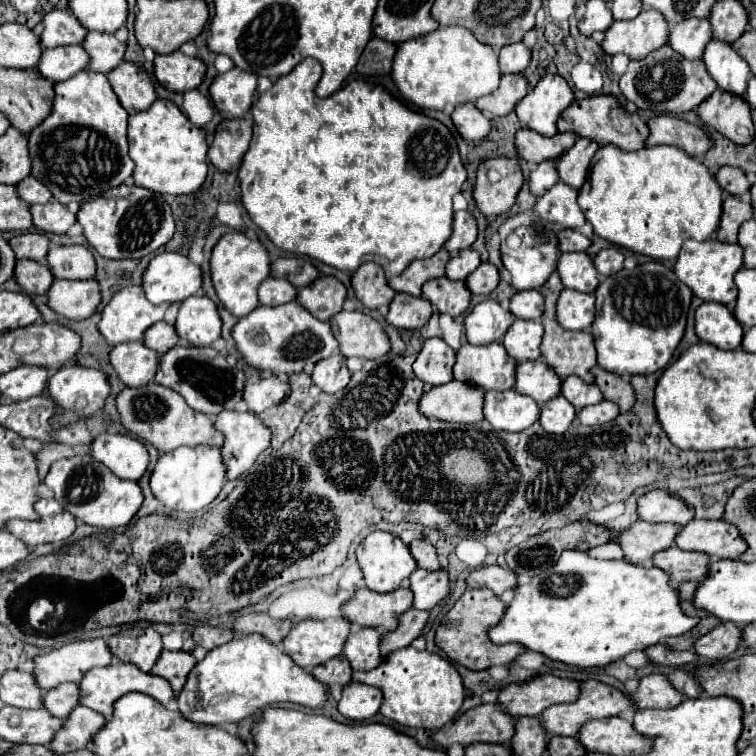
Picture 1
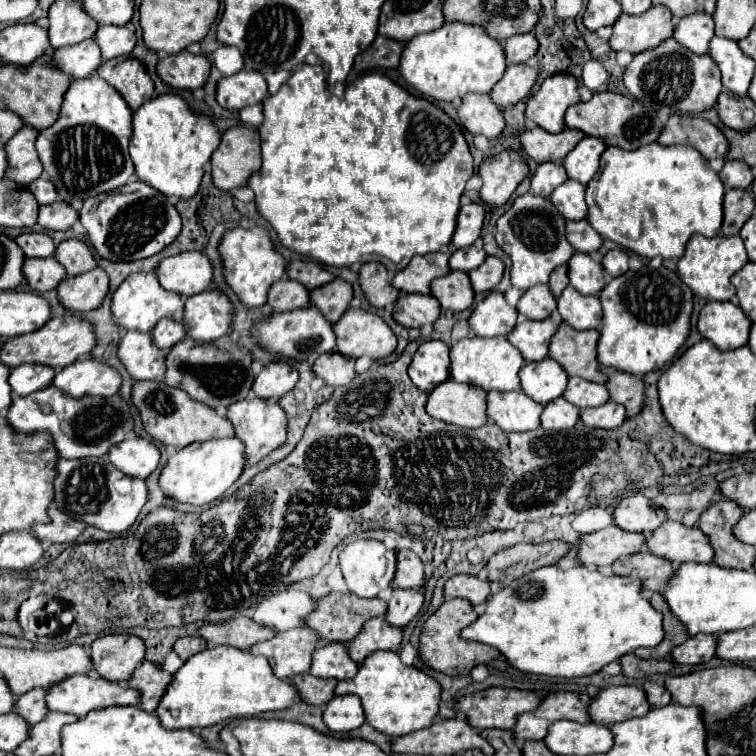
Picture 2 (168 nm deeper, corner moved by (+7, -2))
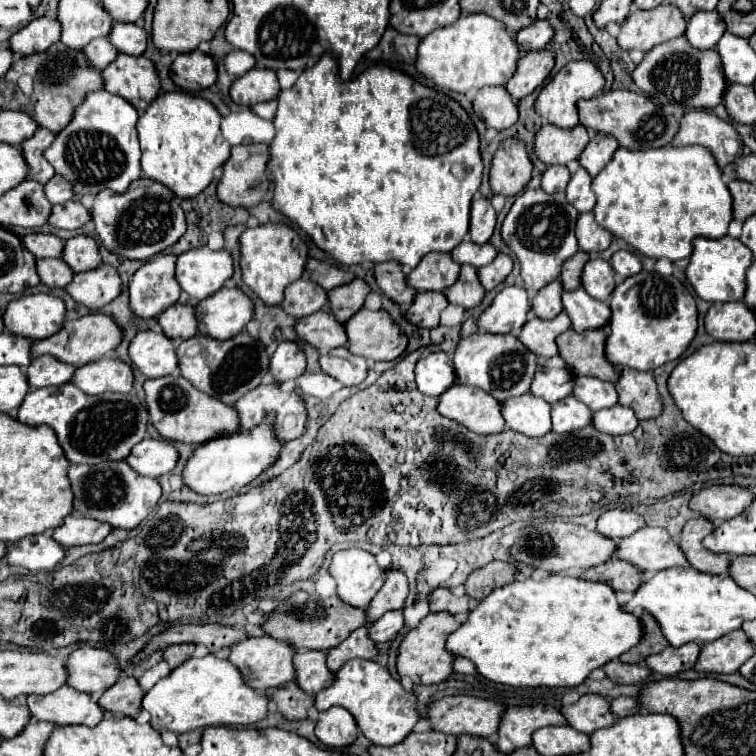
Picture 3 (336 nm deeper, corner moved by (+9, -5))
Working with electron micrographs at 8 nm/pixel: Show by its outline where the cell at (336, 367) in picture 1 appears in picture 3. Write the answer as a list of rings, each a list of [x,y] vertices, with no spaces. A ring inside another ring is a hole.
[[[340,347],[340,349],[334,349],[330,353],[322,353],[320,365],[330,377],[342,381],[346,387],[360,385],[368,377],[366,359],[352,355],[348,351],[348,347]]]

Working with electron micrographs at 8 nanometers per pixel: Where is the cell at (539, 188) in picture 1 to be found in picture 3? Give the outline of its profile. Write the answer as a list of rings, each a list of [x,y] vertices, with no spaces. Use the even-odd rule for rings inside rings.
[[[550,165],[542,173],[542,189],[548,193],[564,191],[568,181],[570,181],[570,171],[564,165]]]

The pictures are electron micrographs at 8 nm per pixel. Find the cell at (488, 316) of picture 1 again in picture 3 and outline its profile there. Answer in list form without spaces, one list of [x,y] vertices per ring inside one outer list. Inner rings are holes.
[[[504,287],[492,301],[492,305],[480,315],[478,327],[488,333],[512,333],[520,335],[526,315],[532,305],[526,289],[522,287]]]

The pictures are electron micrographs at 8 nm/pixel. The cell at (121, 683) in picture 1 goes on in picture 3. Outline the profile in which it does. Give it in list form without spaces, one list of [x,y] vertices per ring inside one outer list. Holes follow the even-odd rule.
[[[62,685],[58,691],[48,695],[30,695],[26,699],[30,717],[36,721],[48,721],[56,727],[64,725],[86,725],[96,727],[104,717],[104,711],[88,693],[74,691]]]

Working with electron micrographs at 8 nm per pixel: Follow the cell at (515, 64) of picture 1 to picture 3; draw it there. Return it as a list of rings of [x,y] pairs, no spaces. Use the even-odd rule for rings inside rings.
[[[536,19],[530,27],[524,27],[522,31],[518,31],[516,41],[518,41],[518,47],[522,51],[542,49],[542,47],[546,47],[550,43],[552,35],[554,35],[552,25],[546,19]]]

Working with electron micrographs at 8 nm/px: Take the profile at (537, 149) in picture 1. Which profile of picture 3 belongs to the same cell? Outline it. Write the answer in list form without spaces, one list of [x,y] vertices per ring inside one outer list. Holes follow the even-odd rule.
[[[544,125],[534,143],[538,159],[546,165],[566,165],[572,159],[578,159],[590,141],[588,129],[578,125],[574,129],[560,129],[554,125]]]

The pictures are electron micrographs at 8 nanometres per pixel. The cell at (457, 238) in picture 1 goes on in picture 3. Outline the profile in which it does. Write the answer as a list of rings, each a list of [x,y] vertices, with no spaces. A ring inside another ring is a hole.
[[[474,199],[470,211],[470,239],[474,243],[488,243],[496,227],[496,211],[490,199]]]

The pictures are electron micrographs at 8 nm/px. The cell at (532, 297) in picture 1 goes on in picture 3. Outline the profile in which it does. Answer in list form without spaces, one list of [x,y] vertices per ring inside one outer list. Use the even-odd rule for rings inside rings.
[[[558,279],[538,291],[538,295],[532,299],[532,311],[540,319],[554,319],[562,309],[562,283],[558,283]]]

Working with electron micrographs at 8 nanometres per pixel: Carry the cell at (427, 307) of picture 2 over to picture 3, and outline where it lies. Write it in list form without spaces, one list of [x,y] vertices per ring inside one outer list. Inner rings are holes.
[[[426,291],[426,293],[418,293],[414,303],[406,309],[406,317],[410,323],[418,325],[418,327],[438,327],[440,325],[440,313],[448,307],[448,299],[444,293],[434,293],[434,291]]]

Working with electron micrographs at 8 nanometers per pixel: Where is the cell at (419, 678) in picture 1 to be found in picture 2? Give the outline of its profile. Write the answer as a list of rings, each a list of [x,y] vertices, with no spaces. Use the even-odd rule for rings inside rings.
[[[382,650],[368,656],[352,680],[340,680],[336,694],[360,696],[368,724],[388,736],[404,736],[428,728],[434,722],[440,710],[442,688],[432,676],[416,666],[404,666],[398,652]]]

